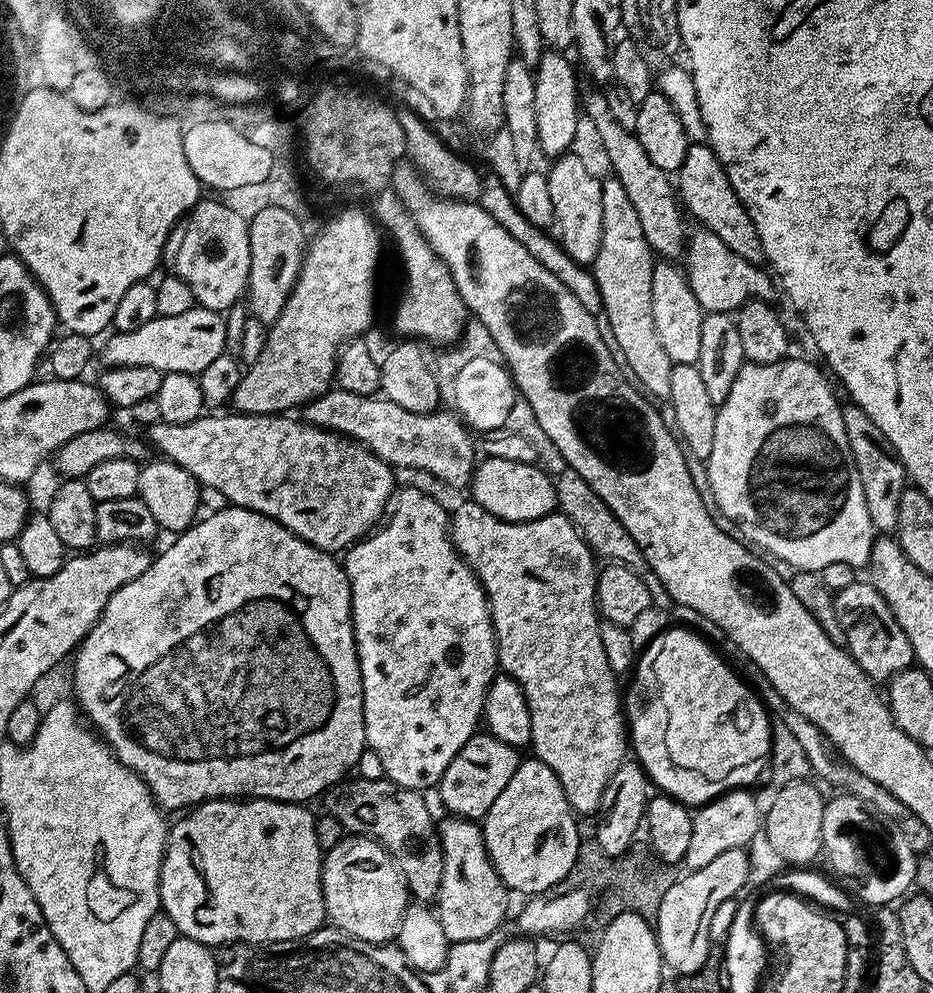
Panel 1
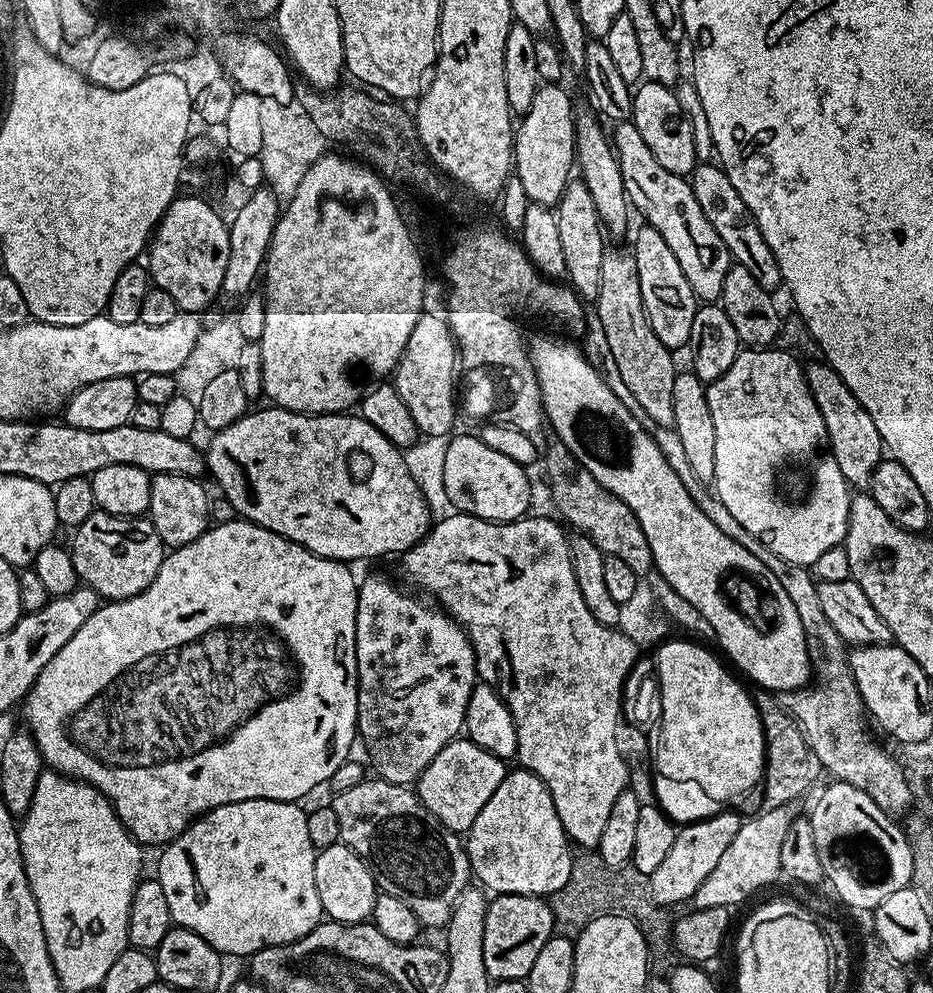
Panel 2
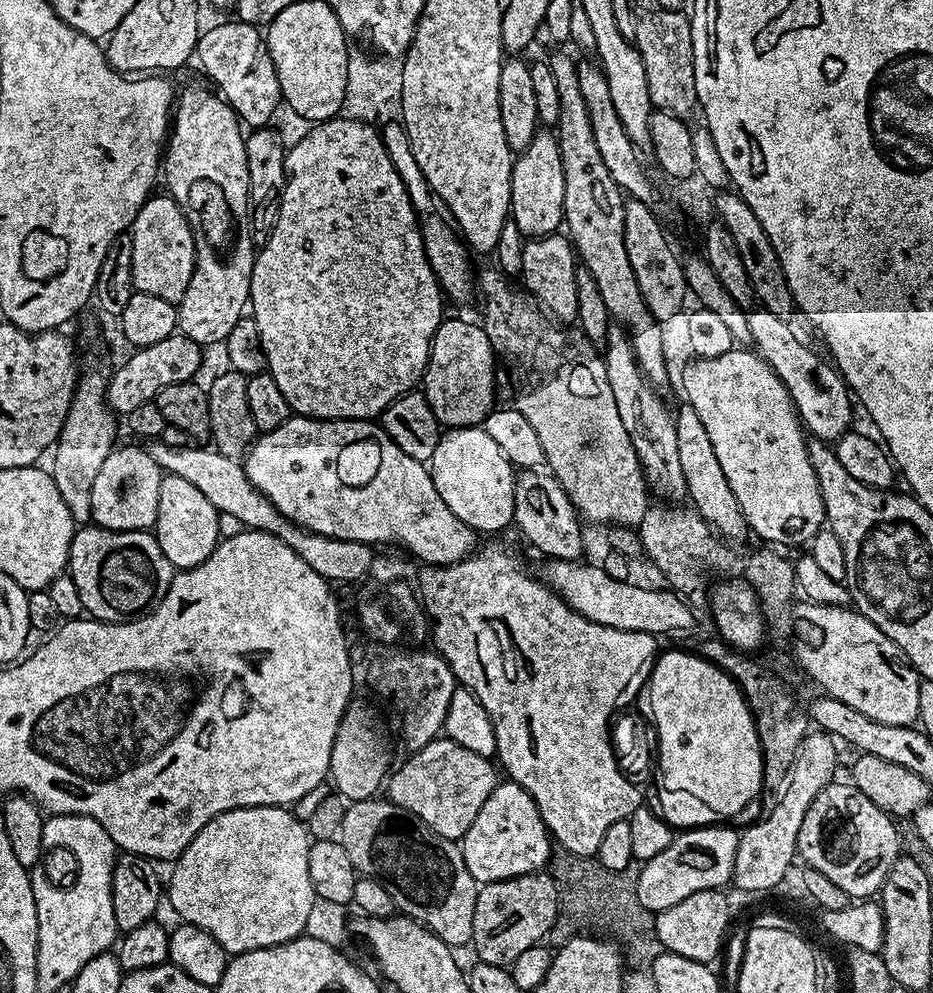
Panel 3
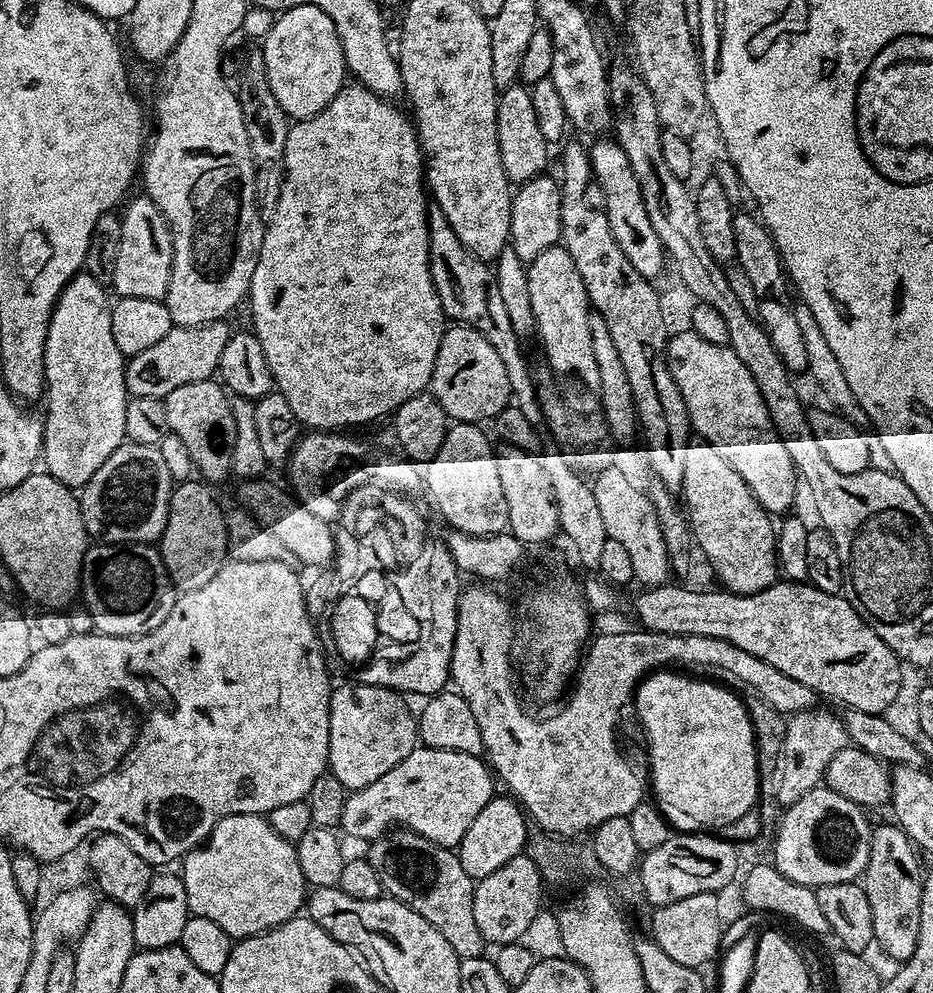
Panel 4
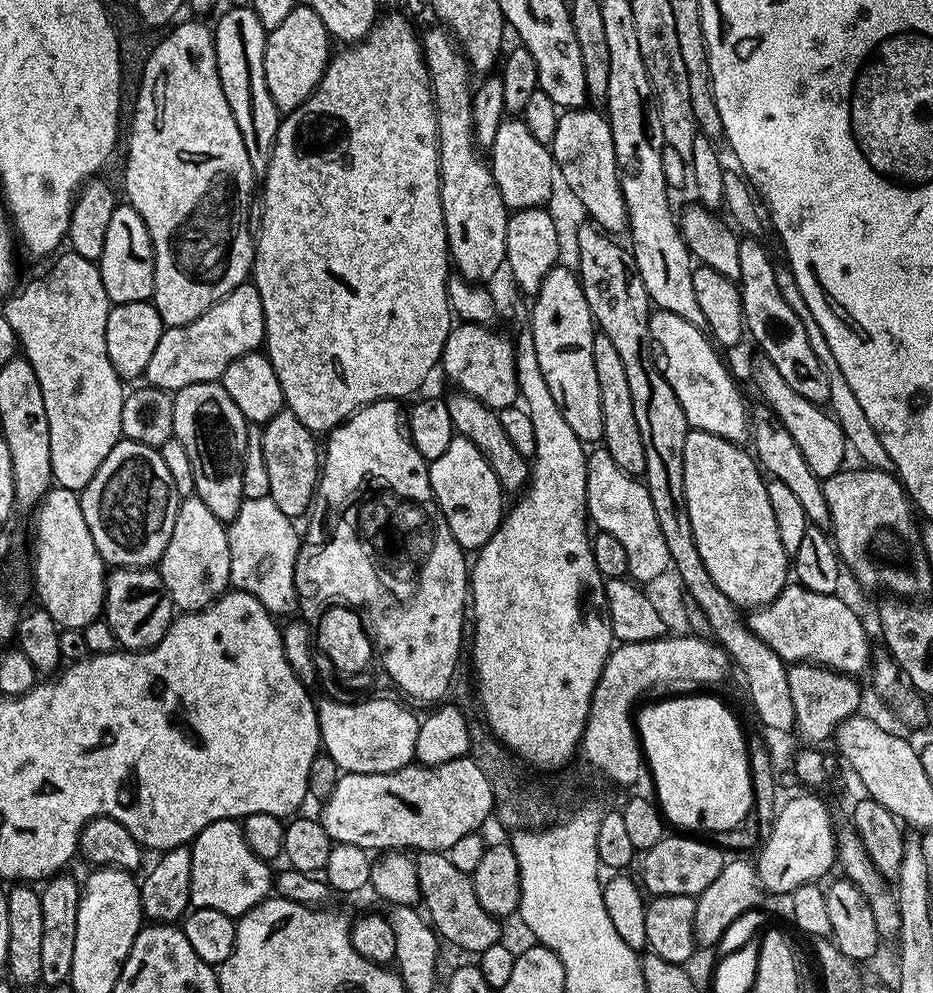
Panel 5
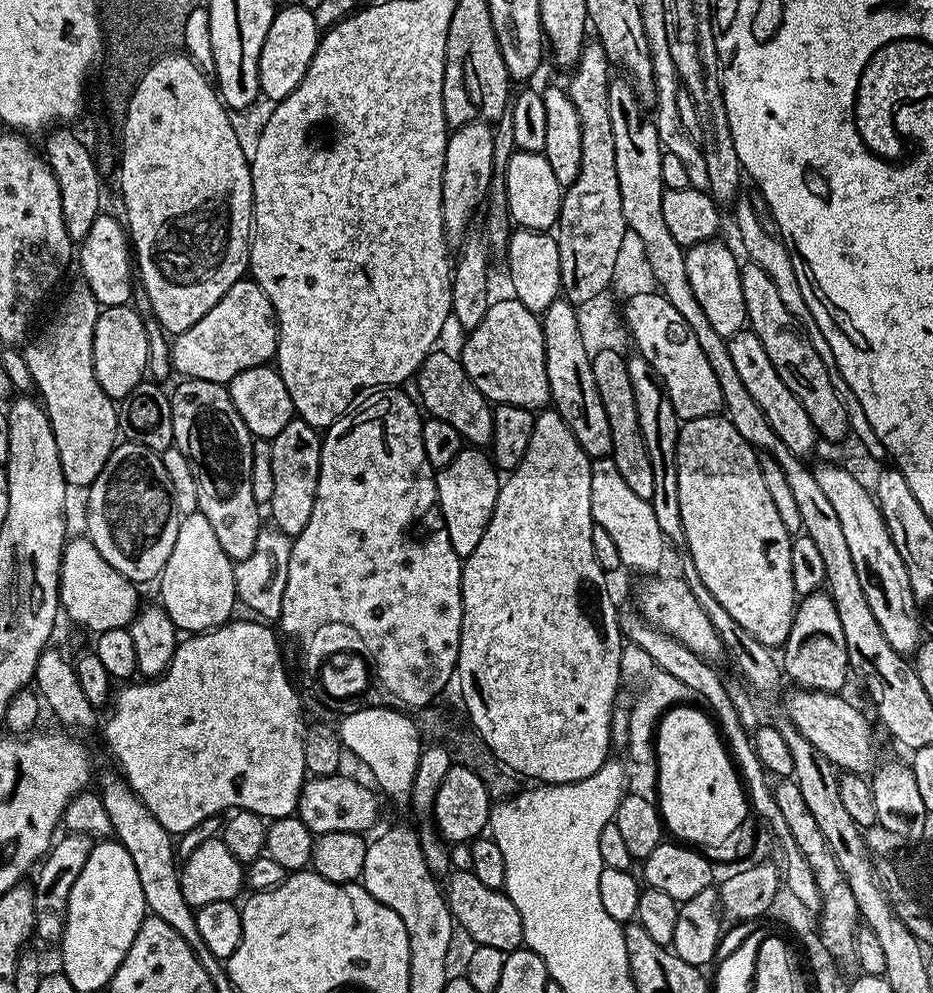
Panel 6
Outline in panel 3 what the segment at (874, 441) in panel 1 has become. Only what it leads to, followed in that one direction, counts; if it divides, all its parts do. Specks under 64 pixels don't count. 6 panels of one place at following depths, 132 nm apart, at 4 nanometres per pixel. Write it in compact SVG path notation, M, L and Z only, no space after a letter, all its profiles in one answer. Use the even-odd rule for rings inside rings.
M756 306L748 312L748 321L755 351L772 367L774 374L778 374L782 386L786 386L807 435L829 442L839 440L853 427L854 400L849 386L844 383L844 377L837 372L835 363L829 362L823 355L820 357L810 345L803 344L783 316L770 314L770 310Z

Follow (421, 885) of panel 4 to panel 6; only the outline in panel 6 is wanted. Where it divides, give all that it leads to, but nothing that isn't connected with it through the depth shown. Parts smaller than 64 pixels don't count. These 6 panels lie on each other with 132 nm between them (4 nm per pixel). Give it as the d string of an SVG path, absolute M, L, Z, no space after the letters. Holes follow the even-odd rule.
M453 871L448 878L448 885L445 883L442 888L445 901L455 923L474 943L494 946L494 950L502 950L505 954L515 952L524 944L522 914L518 914L518 906L510 902L507 892L478 882L478 878L471 871Z

